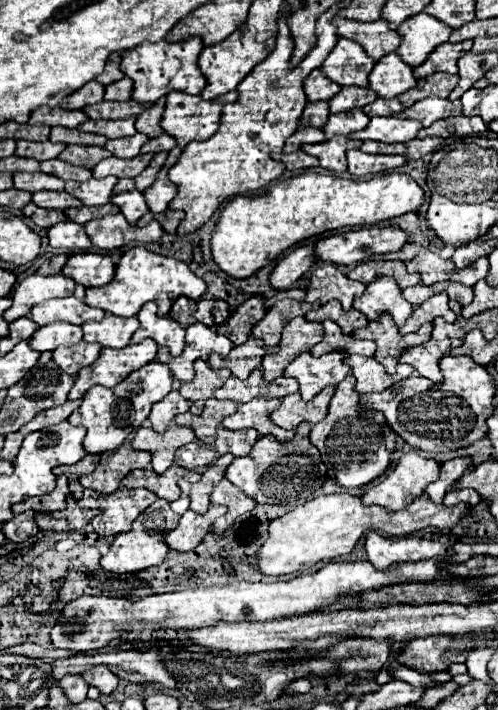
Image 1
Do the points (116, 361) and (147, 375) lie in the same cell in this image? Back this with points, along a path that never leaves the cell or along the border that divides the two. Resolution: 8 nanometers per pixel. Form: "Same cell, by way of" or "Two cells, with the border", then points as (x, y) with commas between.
Two cells, with the border (82, 399), (90, 388), (97, 385), (113, 388), (122, 382), (128, 374), (135, 372), (138, 368), (153, 362), (155, 359)

